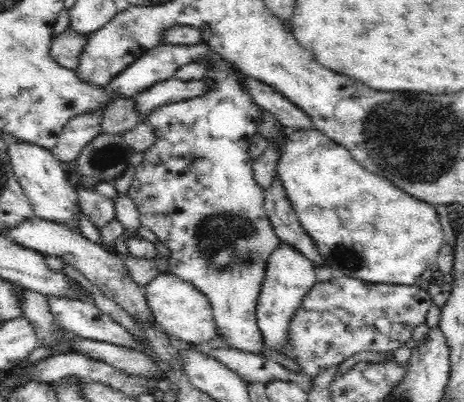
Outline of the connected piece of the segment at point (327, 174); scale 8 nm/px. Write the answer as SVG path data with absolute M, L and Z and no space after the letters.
M314 128L286 129L286 141L276 165L287 198L299 217L301 227L313 240L323 263L338 275L355 277L377 284L413 285L419 283L423 271L437 261L443 240L436 206L419 201L381 179L365 171L349 153L349 150Z

